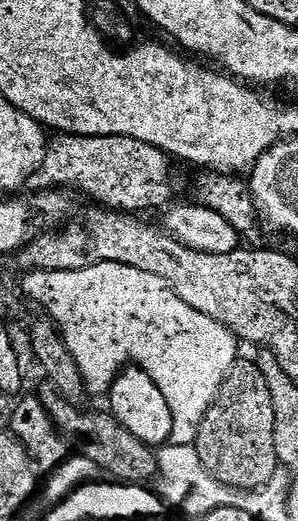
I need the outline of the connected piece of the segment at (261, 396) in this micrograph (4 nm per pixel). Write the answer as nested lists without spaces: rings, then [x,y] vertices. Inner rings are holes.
[[[236,358],[229,369],[211,408],[199,423],[193,446],[205,469],[217,481],[239,491],[253,491],[265,486],[281,464],[273,441],[273,393],[269,393],[269,384],[258,362],[243,358]]]

